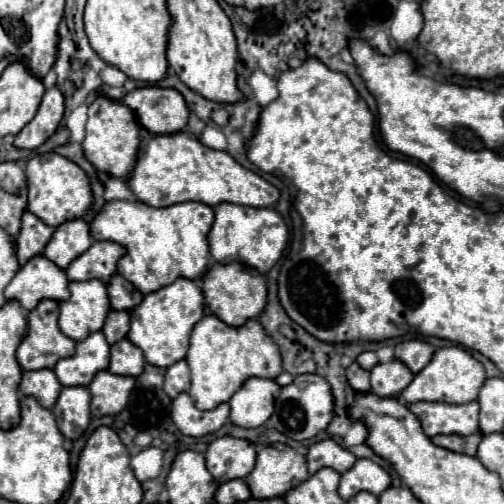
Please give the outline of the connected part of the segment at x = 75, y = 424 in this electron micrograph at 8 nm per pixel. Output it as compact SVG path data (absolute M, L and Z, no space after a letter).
M66 386L52 408L60 432L68 440L78 440L90 426L90 394L82 386Z

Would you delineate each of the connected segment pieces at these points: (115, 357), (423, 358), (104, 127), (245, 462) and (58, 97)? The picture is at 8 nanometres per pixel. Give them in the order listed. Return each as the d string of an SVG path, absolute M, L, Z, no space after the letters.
M126 338L120 340L116 346L112 346L110 350L110 372L118 374L118 376L140 376L144 370L144 354L138 346L134 346L132 342L128 342Z
M406 340L396 344L396 358L404 362L414 374L418 374L432 360L434 352L436 348L424 340Z
M98 96L92 106L88 108L88 124L86 124L86 140L82 144L86 158L104 174L108 174L110 178L120 178L120 180L128 180L136 160L138 160L138 146L140 146L140 136L142 136L142 128L136 122L132 110L128 110L128 106L124 106L122 102Z
M222 436L206 450L206 466L218 484L246 478L256 464L256 448L248 440Z
M58 88L46 90L36 116L20 130L20 134L16 134L14 146L28 150L42 146L52 136L52 132L56 132L62 116L64 116L64 94Z

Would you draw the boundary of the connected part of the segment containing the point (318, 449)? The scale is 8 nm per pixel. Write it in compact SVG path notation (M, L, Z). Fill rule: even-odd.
M322 440L308 448L308 470L316 474L322 468L334 468L336 472L344 474L356 464L356 456L346 448L338 446L334 440Z

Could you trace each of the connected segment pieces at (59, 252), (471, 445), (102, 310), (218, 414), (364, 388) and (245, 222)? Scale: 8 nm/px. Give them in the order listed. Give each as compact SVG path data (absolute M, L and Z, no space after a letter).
M82 218L68 220L60 224L48 242L44 256L52 260L58 268L66 270L72 260L76 260L82 252L86 252L92 246L90 228Z
M472 434L468 438L464 436L436 436L432 438L432 442L440 448L446 448L450 452L458 452L458 454L468 454L468 456L476 456L476 448L478 448L478 442L482 440L482 434Z
M100 280L70 282L70 300L60 302L60 330L80 342L88 334L102 330L110 312L110 300L106 284Z
M186 392L178 394L178 398L174 398L172 402L174 424L182 434L194 436L194 438L220 430L228 420L228 414L230 414L228 404L220 404L214 410L198 410Z
M356 362L348 368L348 384L356 390L356 392L362 392L362 394L366 394L366 392L370 392L370 374L366 372L366 370L362 370Z
M218 204L214 208L214 224L208 234L210 256L218 264L242 262L250 268L256 268L260 274L266 274L282 256L288 244L288 226L282 216L272 208L250 208L238 204Z

